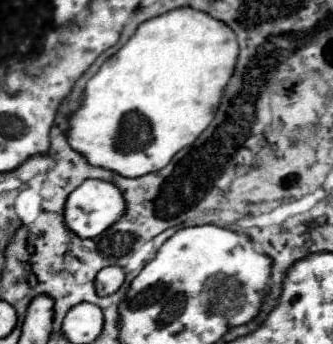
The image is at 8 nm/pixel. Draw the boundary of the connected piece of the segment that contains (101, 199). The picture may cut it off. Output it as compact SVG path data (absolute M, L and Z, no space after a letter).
M87 179L81 187L77 187L67 203L65 203L65 225L83 239L91 239L101 235L113 223L117 223L125 215L125 199L123 193L109 181Z

